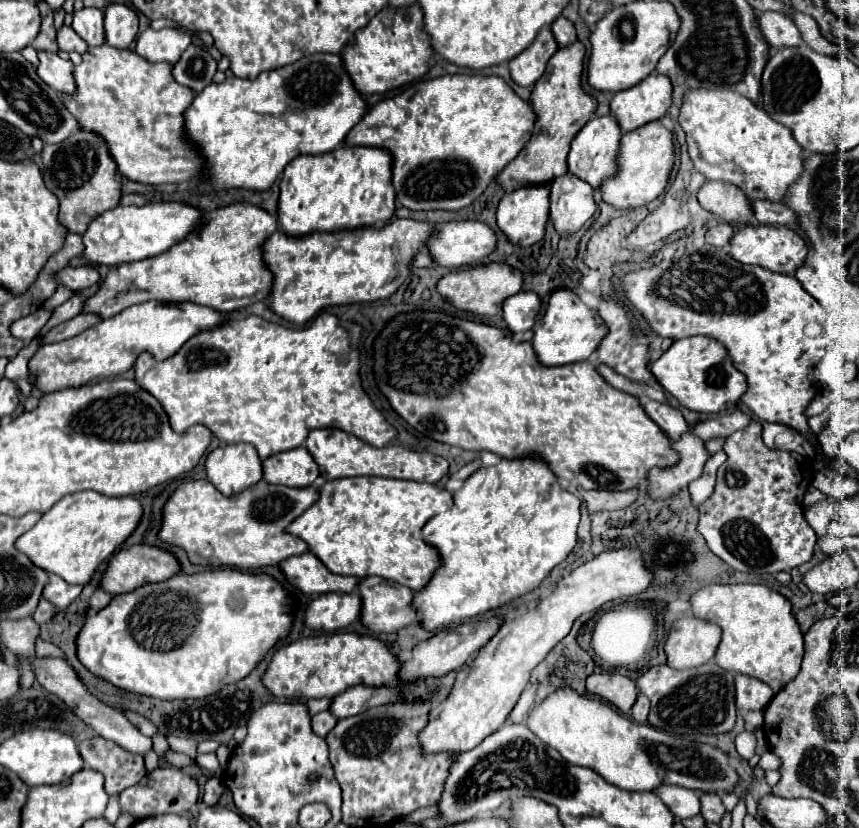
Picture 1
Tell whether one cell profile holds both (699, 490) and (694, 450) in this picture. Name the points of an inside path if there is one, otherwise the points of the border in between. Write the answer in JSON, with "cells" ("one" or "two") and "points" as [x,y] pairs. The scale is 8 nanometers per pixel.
{"cells":"two","points":[[687,487],[690,482],[693,482],[702,475],[704,466],[711,458],[711,455]]}

